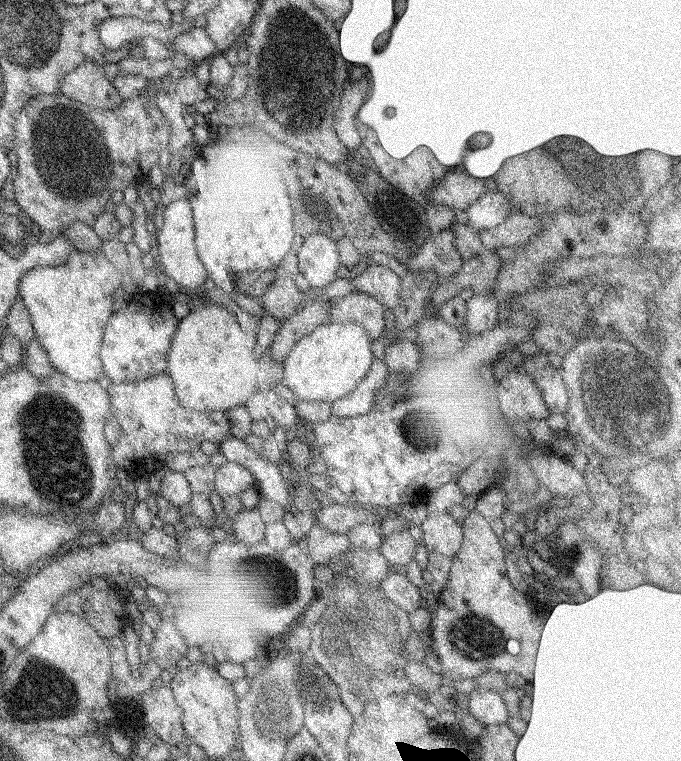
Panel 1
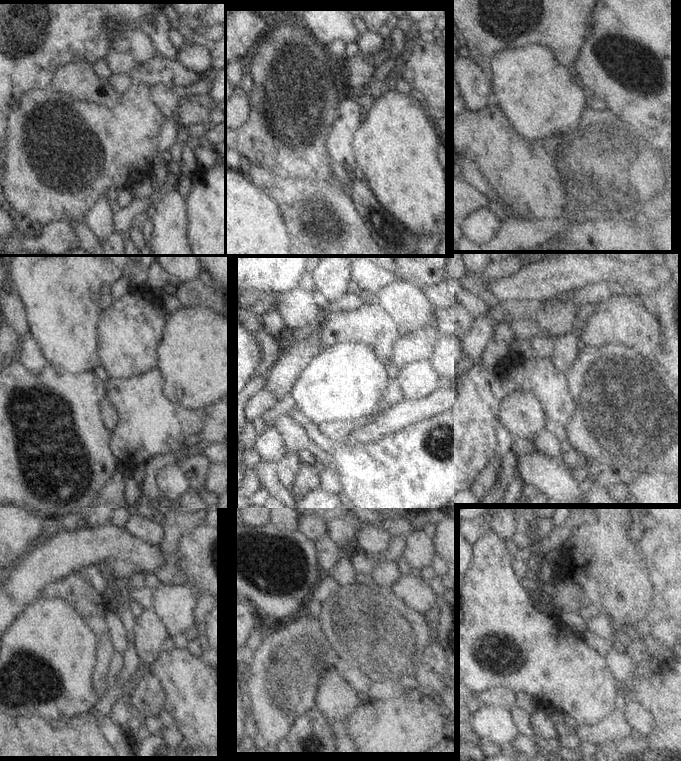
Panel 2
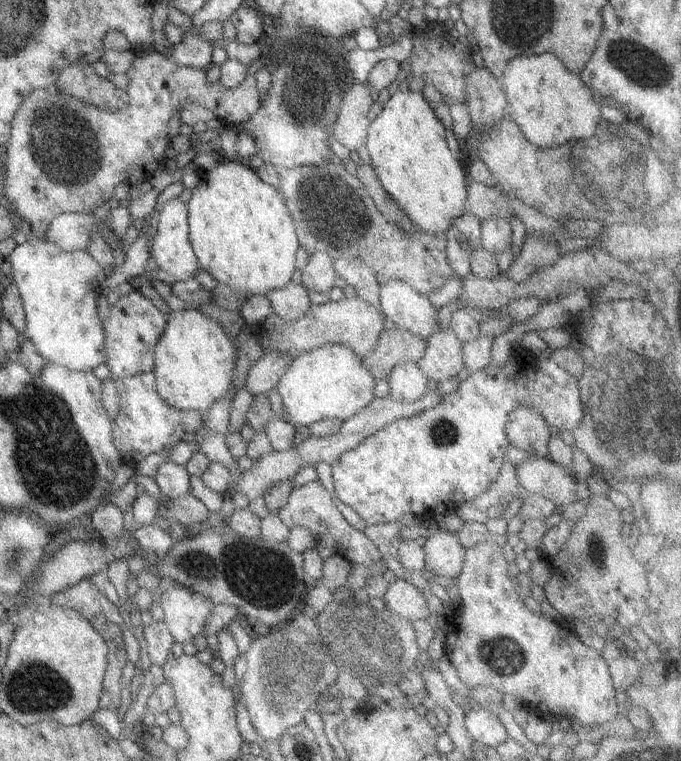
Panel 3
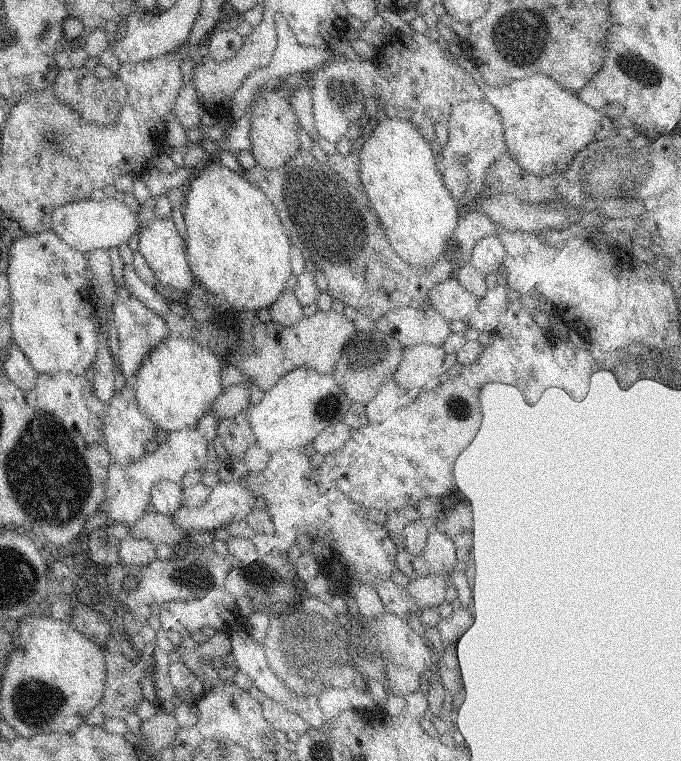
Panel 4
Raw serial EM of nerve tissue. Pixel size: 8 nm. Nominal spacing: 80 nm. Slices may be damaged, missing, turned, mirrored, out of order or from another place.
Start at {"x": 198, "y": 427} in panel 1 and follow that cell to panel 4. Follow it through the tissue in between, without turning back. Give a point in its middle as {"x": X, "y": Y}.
{"x": 126, "y": 430}

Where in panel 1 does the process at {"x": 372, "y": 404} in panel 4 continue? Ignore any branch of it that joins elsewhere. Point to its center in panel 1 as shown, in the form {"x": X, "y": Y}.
{"x": 403, "y": 358}

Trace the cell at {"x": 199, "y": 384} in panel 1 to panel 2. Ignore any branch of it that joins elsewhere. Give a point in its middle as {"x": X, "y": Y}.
{"x": 201, "y": 355}

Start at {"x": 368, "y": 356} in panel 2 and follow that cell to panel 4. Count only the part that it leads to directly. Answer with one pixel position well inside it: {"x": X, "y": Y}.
{"x": 300, "y": 406}

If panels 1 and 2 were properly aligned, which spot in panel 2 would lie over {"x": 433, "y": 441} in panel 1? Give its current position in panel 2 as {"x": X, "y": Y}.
{"x": 447, "y": 457}

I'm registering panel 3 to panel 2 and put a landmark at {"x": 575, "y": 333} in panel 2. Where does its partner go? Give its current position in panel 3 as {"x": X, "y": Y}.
{"x": 579, "y": 338}

